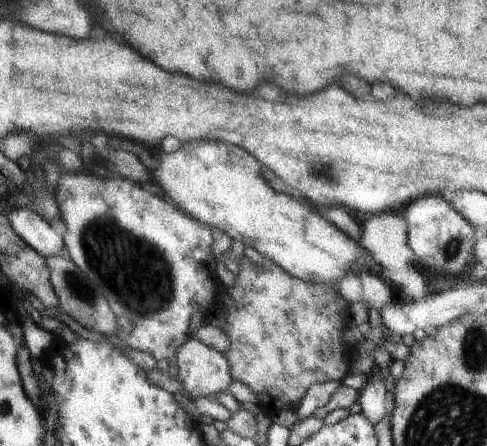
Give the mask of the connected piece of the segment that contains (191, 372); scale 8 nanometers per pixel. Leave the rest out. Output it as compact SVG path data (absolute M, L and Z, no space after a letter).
M193 336L179 347L179 350L176 352L176 359L178 364L177 379L182 383L184 391L191 400L195 400L199 396L206 396L209 399L213 399L219 392L227 391L233 383L231 367L225 355L203 344L200 340L193 338Z

